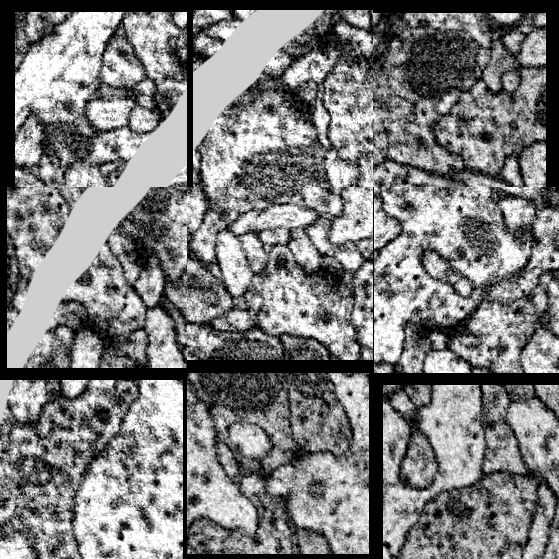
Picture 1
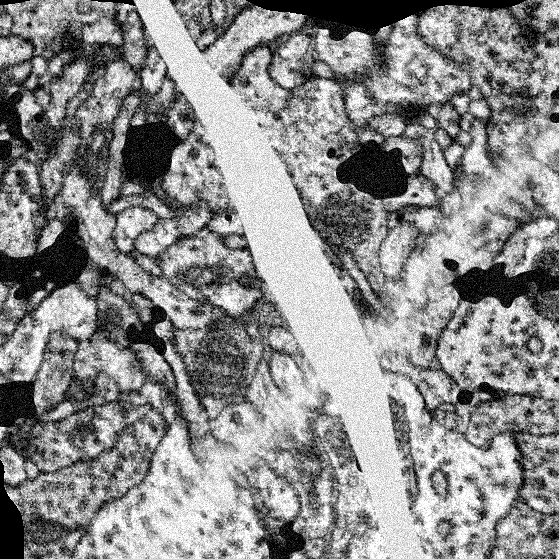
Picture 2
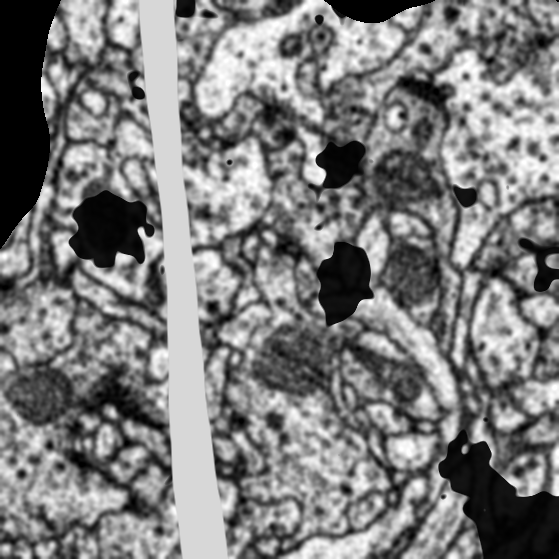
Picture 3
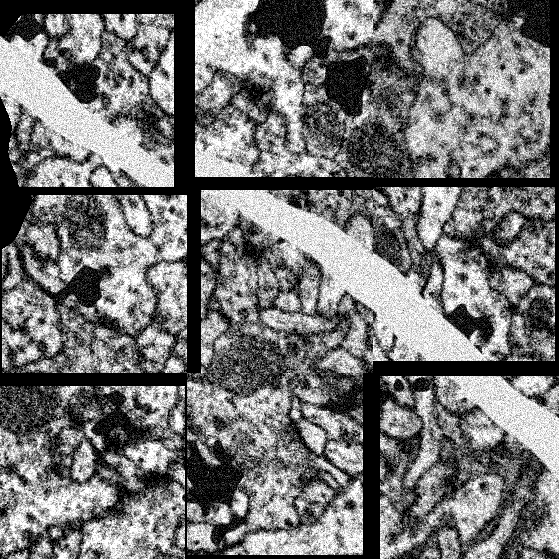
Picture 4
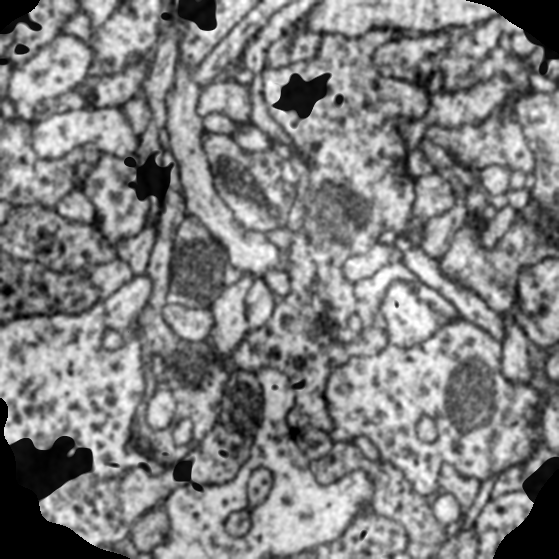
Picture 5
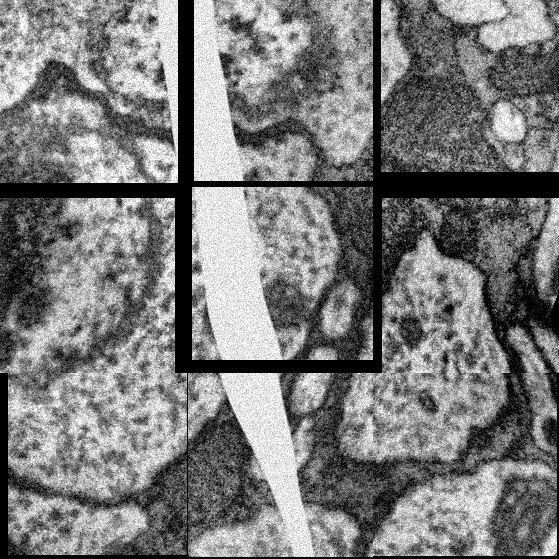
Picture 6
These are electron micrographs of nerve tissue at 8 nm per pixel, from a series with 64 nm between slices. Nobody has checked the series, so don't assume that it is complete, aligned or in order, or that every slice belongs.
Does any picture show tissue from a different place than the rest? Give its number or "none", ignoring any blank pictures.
6

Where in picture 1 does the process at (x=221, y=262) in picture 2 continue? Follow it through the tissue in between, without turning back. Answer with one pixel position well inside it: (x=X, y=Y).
(x=174, y=201)

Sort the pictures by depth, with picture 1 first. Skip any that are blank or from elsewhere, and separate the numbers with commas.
1, 4, 3, 5, 2

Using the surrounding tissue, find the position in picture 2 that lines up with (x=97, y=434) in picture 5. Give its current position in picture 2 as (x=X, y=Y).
(x=242, y=554)

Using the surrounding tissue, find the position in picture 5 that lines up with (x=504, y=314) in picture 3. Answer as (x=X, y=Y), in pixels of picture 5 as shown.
(x=114, y=215)

